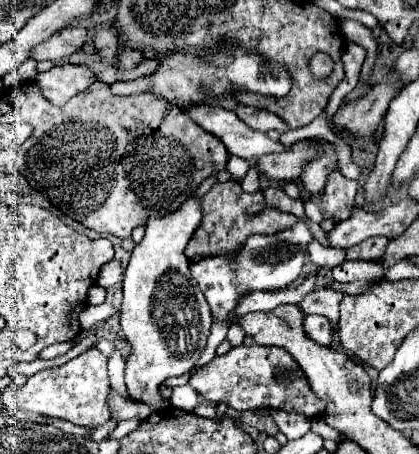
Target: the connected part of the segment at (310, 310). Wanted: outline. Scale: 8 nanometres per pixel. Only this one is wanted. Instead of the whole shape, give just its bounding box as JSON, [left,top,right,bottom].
[297,288,343,334]

